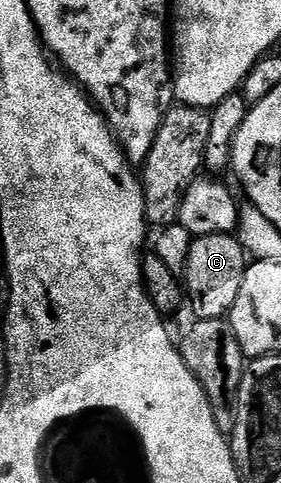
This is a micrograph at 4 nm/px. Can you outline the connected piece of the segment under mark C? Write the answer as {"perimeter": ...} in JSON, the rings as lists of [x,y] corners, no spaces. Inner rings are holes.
{"perimeter":[[[212,234],[194,238],[187,255],[183,289],[188,305],[193,305],[198,319],[224,319],[231,312],[239,288],[243,288],[243,276],[247,265],[247,255],[240,241],[233,234]]]}

